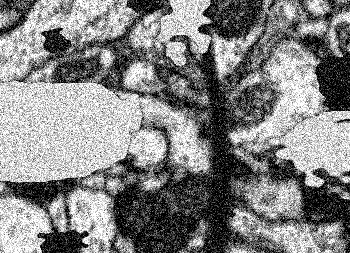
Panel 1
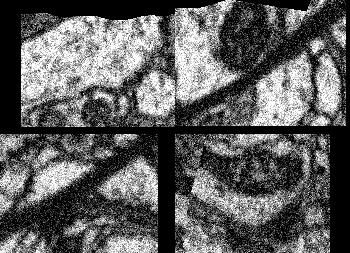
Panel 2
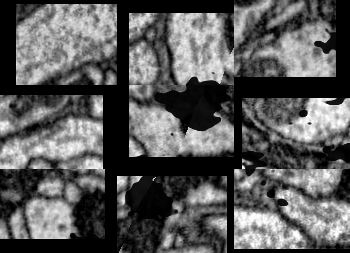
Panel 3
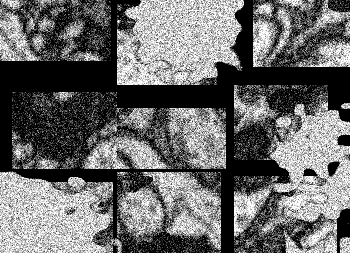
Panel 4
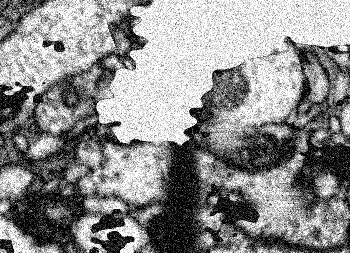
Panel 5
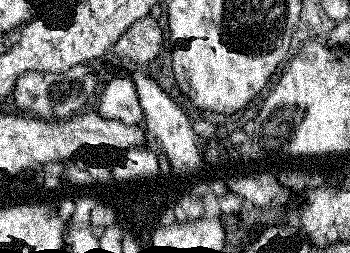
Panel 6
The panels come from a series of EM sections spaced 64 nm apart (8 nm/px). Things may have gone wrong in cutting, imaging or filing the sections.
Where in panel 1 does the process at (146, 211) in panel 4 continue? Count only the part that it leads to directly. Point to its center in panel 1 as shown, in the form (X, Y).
(144, 147)

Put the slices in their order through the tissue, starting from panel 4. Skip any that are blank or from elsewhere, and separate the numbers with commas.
4, 6, 1, 3, 5, 2

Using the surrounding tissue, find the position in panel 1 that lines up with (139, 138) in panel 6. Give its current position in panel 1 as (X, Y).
(155, 110)

